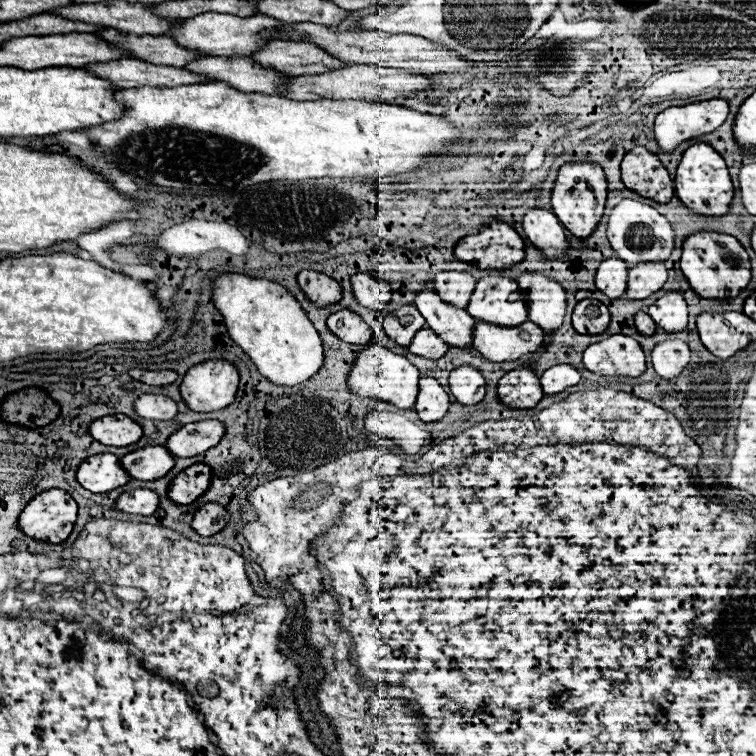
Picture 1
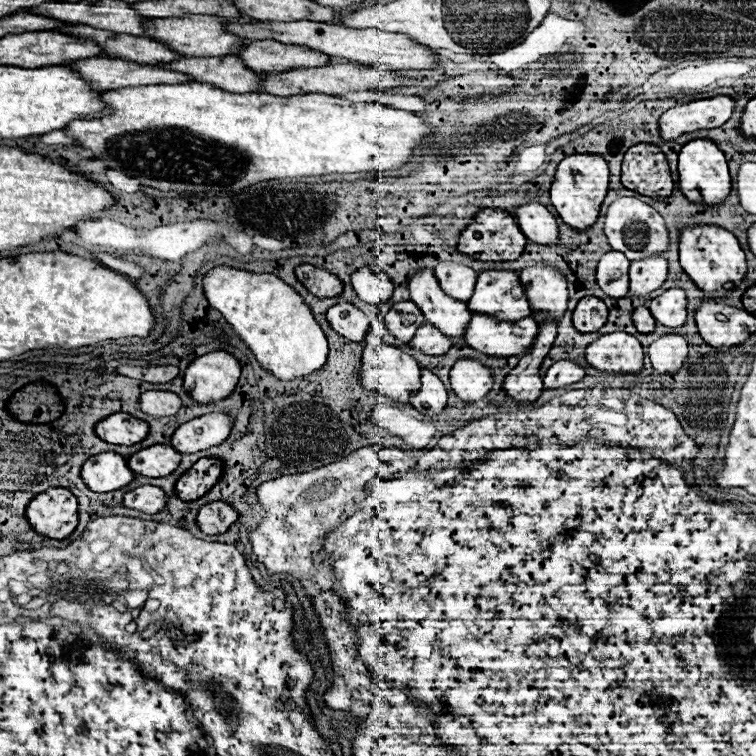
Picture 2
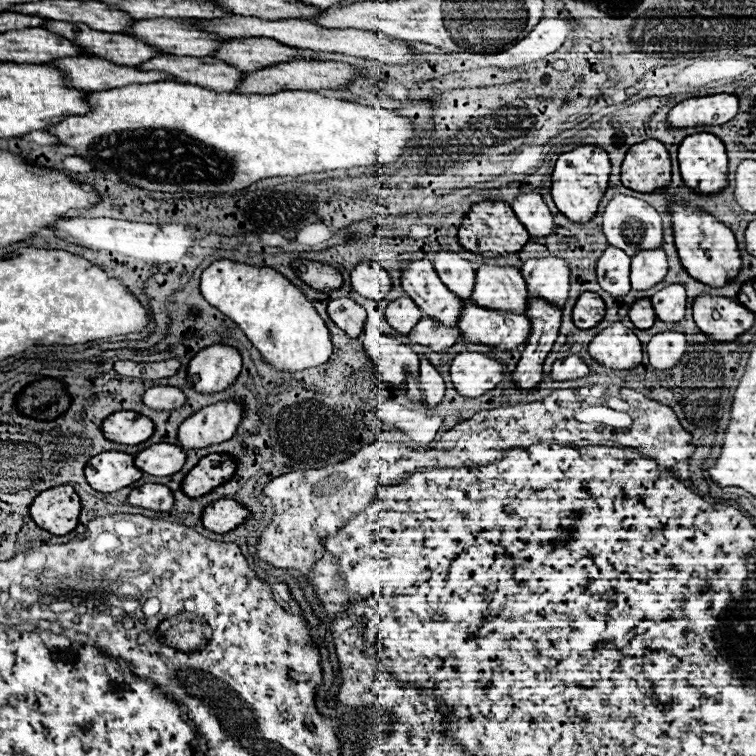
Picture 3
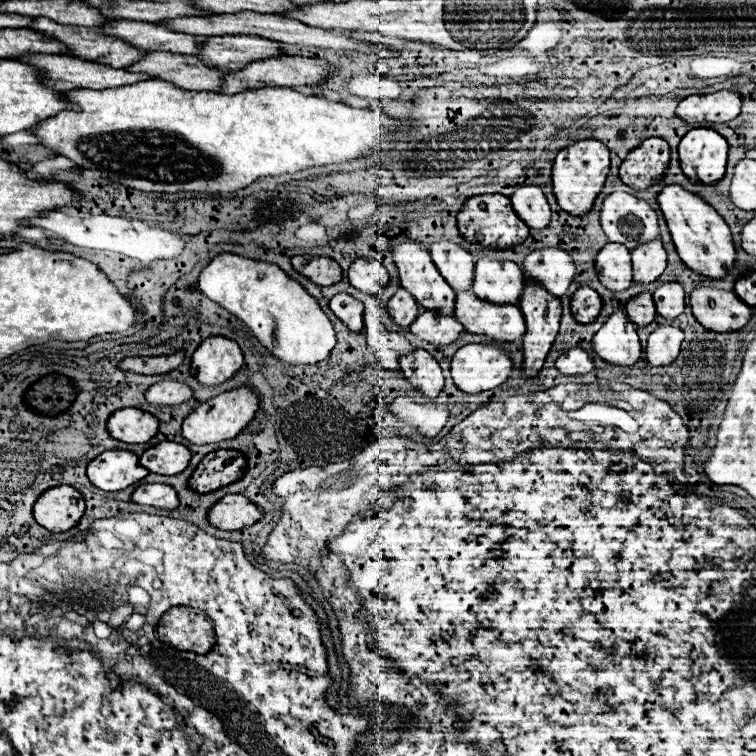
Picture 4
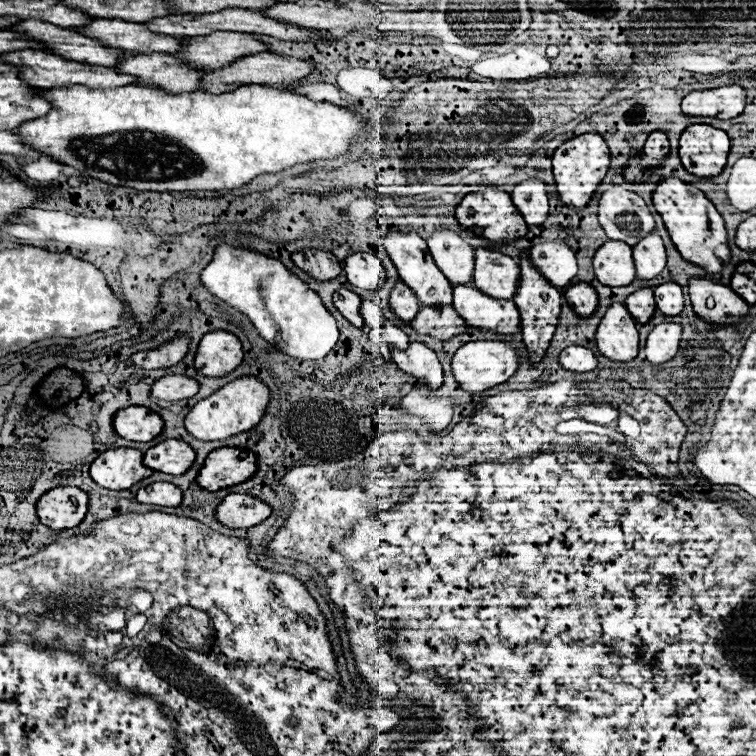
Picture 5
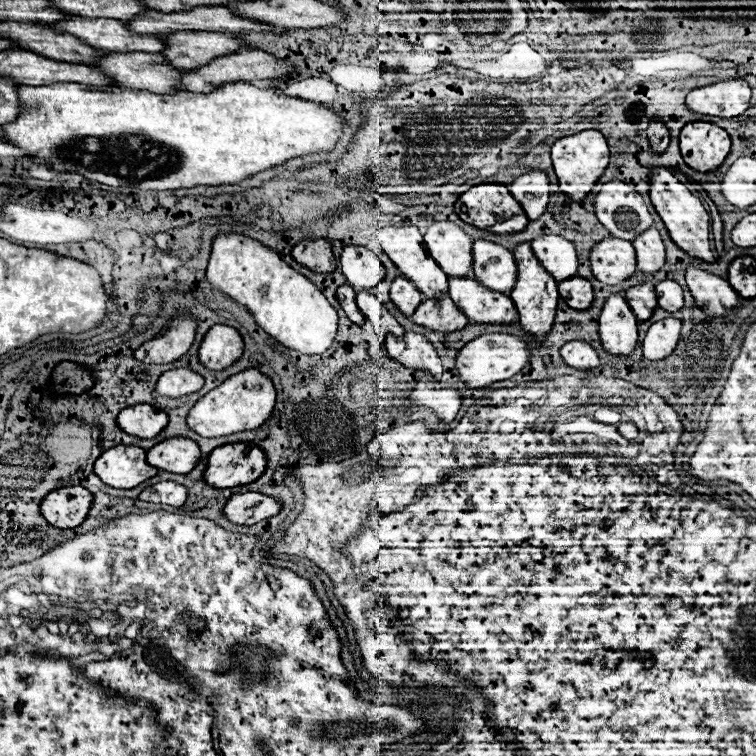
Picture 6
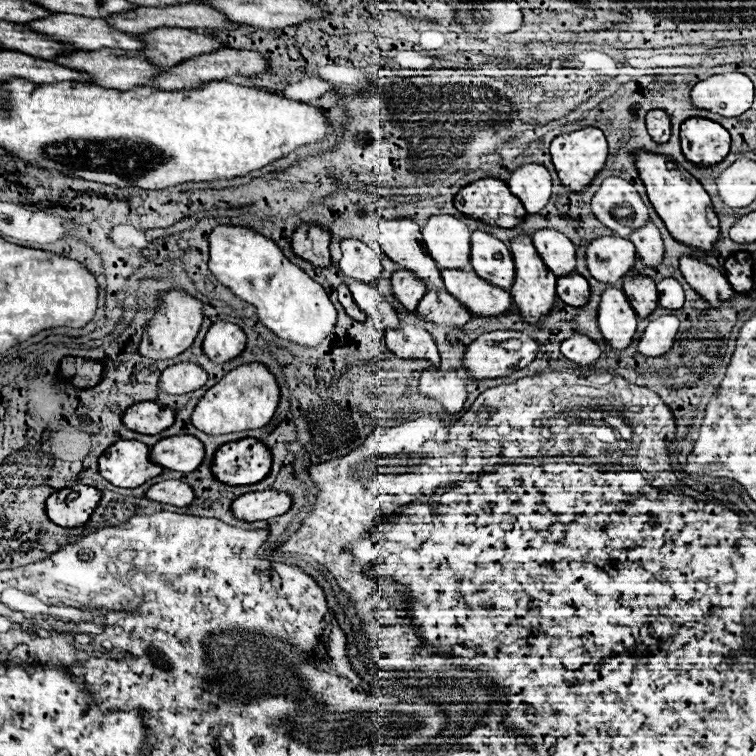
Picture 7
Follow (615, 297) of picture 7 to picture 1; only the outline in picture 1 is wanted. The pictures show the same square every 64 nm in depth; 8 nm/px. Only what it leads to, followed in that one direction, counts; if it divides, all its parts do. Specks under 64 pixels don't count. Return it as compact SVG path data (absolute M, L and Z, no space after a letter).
M614 334L584 350L584 366L600 376L640 376L646 370L640 344L624 334Z

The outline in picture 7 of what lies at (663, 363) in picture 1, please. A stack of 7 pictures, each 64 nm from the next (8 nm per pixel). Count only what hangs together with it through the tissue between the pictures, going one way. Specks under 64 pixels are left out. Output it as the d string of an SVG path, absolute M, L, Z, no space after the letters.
M660 316L658 320L652 320L642 338L638 340L638 352L644 356L662 356L666 354L676 338L680 320L676 316Z

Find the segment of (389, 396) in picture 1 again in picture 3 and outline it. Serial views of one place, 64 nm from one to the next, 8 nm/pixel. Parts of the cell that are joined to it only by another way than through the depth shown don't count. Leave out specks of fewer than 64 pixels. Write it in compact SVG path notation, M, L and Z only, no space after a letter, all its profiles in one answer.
M366 324L364 328L364 348L372 360L376 380L384 382L388 388L406 382L406 374L416 372L416 364L420 362L410 344L398 342L396 336L382 334L372 324Z

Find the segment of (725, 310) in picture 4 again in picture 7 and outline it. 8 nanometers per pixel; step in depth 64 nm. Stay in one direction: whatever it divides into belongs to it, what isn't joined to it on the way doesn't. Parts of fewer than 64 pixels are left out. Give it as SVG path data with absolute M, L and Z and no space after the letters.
M694 256L680 258L680 272L688 280L688 284L716 308L720 306L720 300L728 300L728 296L736 294L718 268L712 268Z

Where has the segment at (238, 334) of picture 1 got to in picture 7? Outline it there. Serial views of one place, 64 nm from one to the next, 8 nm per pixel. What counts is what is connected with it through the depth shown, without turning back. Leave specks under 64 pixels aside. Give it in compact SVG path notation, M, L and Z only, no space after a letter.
M220 224L210 232L212 274L236 296L250 302L260 322L276 336L304 346L316 346L336 324L336 308L326 290L314 282L302 268L292 264L274 240L258 234L248 226Z

